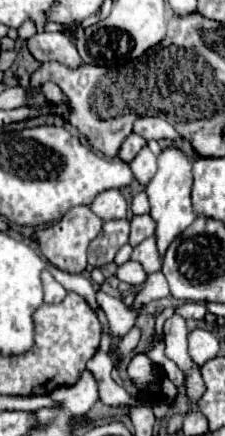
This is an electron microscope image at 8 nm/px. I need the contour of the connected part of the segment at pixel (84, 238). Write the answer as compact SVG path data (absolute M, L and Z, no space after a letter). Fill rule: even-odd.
M75 206L59 222L35 232L33 238L39 244L43 256L53 266L57 266L59 270L69 272L69 274L81 274L87 266L87 254L85 254L87 244L101 234L101 228L103 228L103 220L97 218L97 214L93 214L93 210L89 206Z

